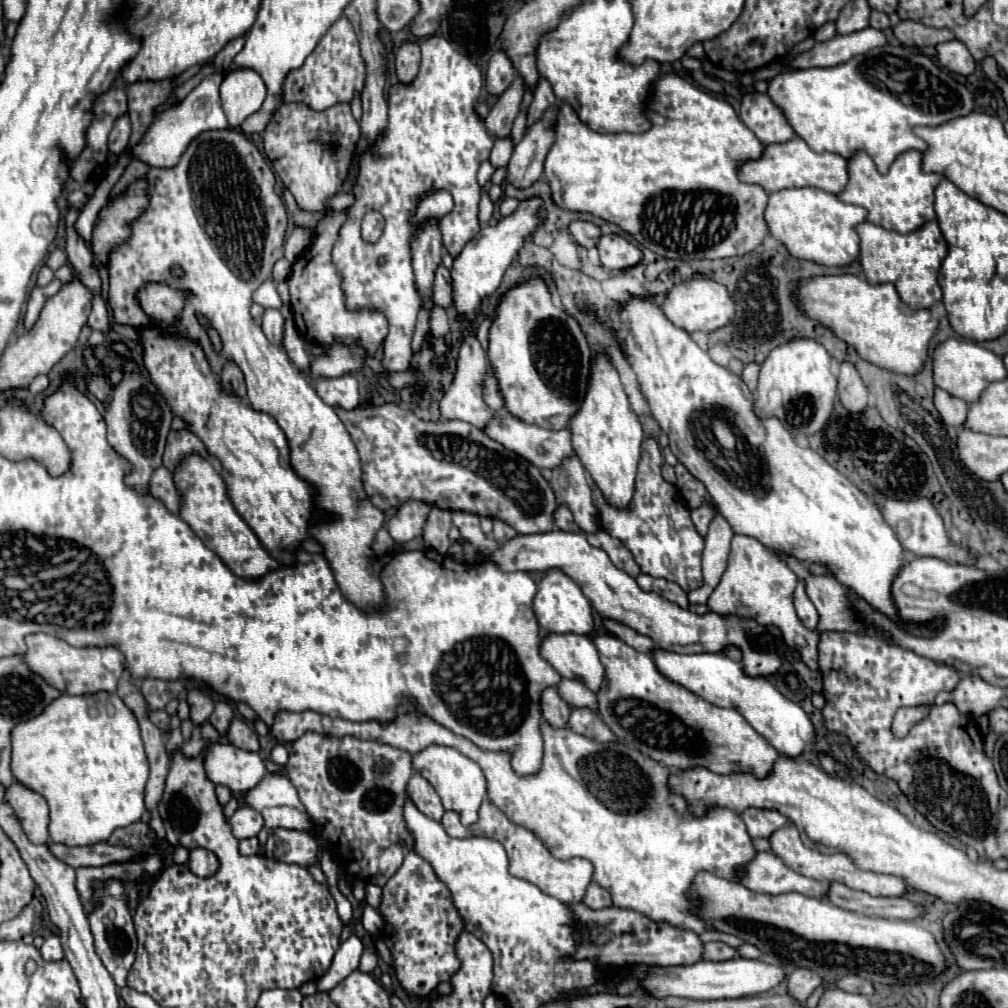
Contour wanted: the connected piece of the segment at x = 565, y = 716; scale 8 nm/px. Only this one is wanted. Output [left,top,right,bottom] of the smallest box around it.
[541,687,571,727]

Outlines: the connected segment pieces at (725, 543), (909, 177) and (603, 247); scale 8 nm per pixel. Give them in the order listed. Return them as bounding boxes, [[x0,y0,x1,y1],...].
[[691,515,733,605],[837,151,945,233],[597,233,643,269]]

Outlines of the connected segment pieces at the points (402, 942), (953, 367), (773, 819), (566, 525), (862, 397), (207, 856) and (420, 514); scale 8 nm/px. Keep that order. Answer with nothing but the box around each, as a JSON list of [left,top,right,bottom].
[[381,853,465,997],[935,339,1007,403],[741,809,789,837],[555,505,577,531],[839,363,867,413],[187,849,219,877],[385,499,431,543]]

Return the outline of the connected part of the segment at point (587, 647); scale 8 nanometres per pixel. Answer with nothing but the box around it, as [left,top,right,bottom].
[541,633,605,693]

